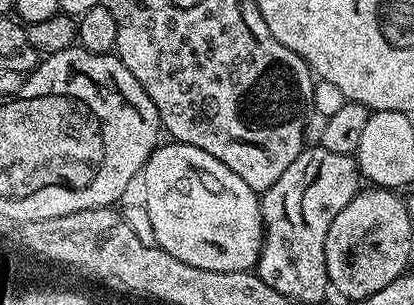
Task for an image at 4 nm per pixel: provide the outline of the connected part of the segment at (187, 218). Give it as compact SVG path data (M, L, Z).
M161 143L152 150L148 162L144 165L143 181L144 197L142 197L142 203L150 211L150 224L154 227L154 239L157 246L181 260L182 263L215 273L247 273L255 266L257 259L260 258L260 248L264 246L264 220L260 210L260 197L257 190L251 189L246 183L242 183L242 179L238 179L238 175L234 175L234 171L230 171L230 167L226 167L226 163L218 163L218 159L214 159L214 155L206 155L206 151L202 151L198 147L179 143Z

